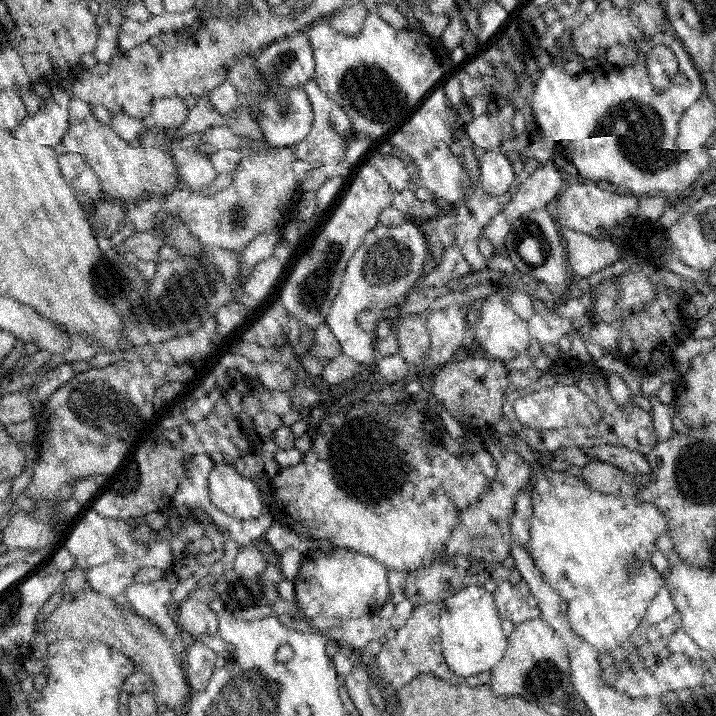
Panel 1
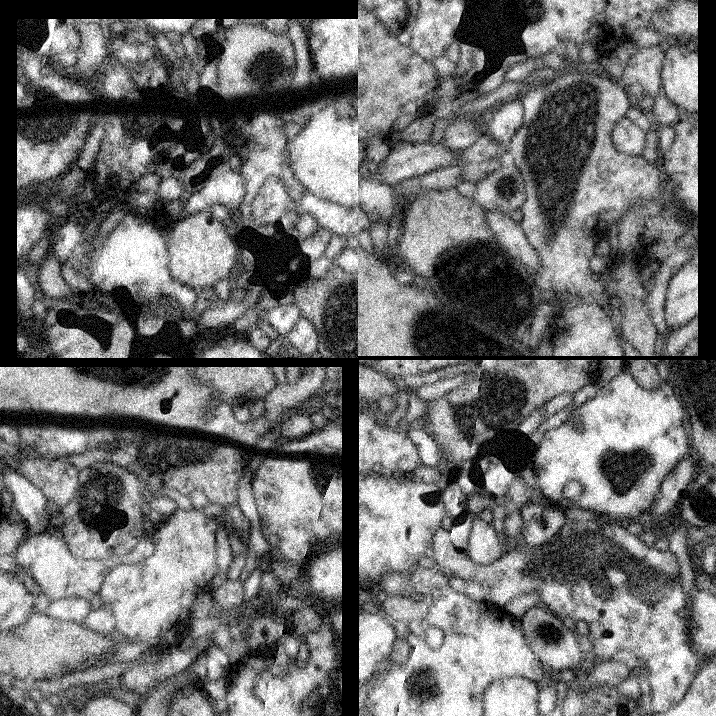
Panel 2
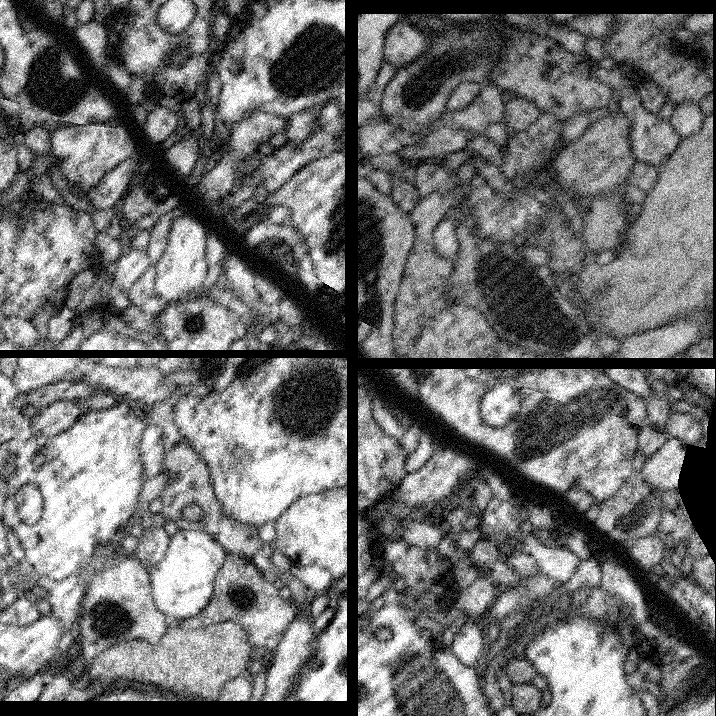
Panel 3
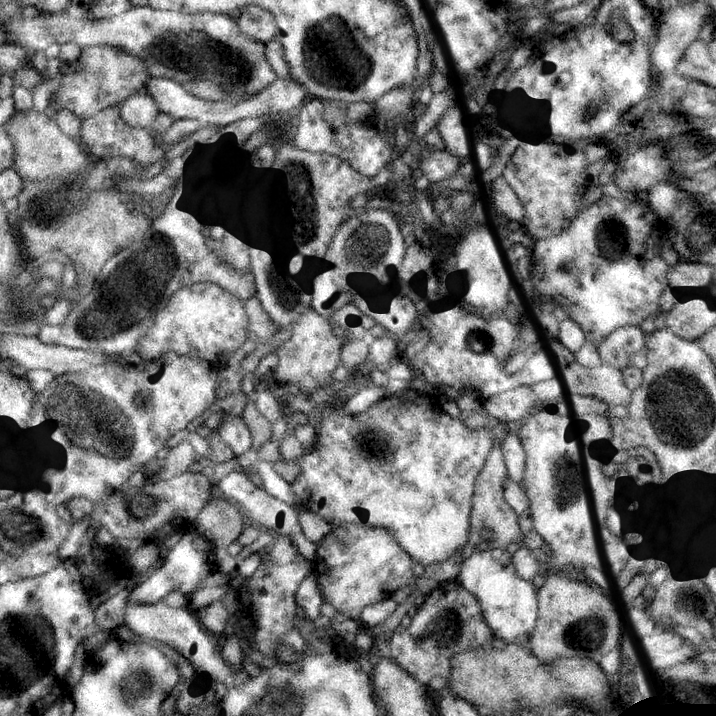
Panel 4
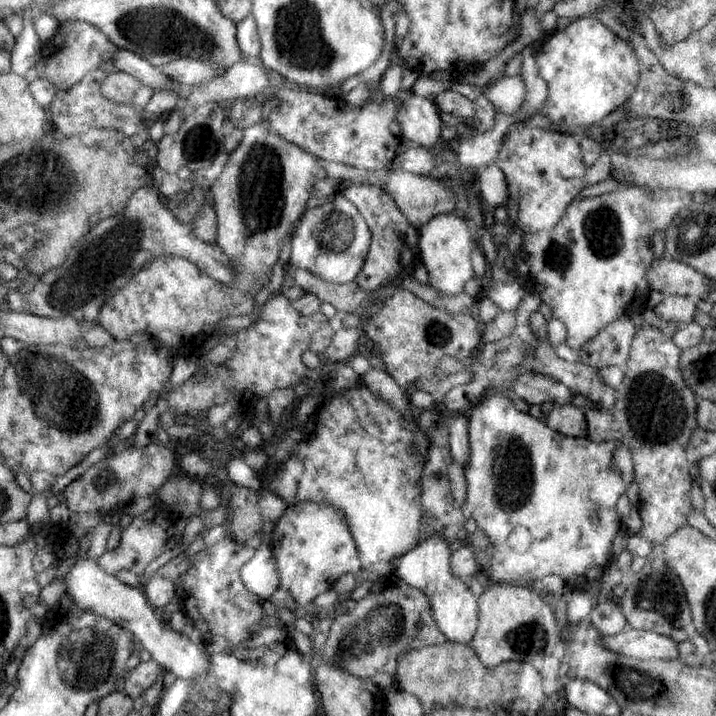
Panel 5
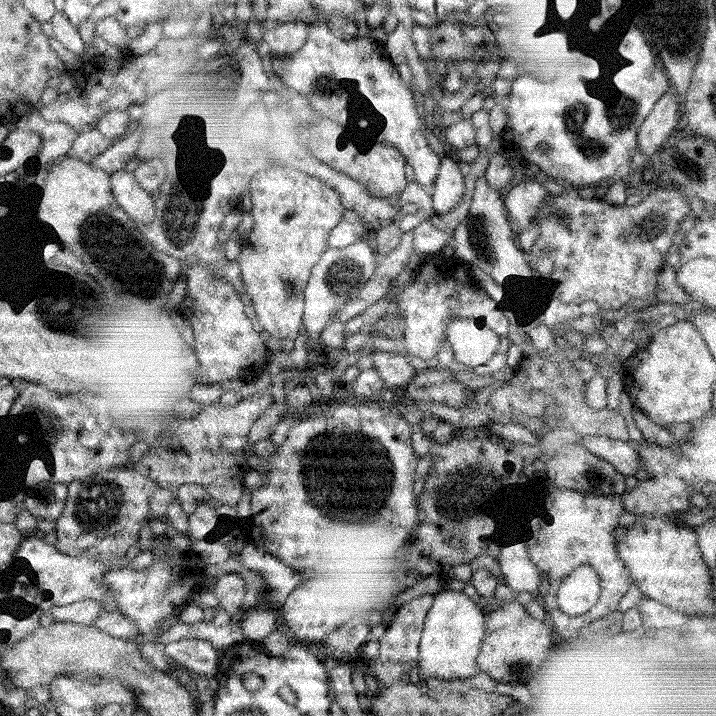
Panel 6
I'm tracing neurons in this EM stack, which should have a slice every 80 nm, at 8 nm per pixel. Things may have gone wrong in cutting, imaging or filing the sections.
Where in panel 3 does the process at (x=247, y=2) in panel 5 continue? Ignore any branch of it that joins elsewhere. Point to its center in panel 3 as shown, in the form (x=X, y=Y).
(x=402, y=45)

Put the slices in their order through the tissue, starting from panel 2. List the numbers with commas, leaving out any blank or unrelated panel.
2, 6, 1, 3, 4, 5

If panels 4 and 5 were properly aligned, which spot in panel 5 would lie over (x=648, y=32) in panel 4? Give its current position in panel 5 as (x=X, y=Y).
(x=646, y=30)

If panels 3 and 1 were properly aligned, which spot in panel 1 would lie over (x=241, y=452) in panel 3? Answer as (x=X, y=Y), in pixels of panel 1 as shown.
(x=426, y=509)

